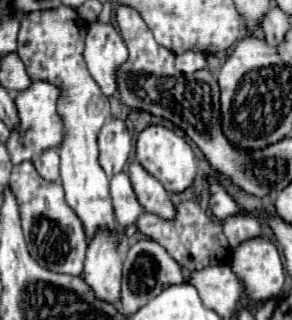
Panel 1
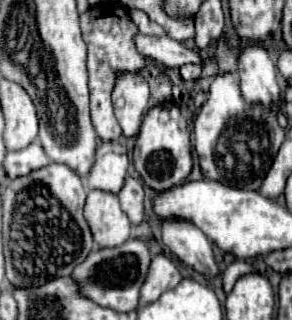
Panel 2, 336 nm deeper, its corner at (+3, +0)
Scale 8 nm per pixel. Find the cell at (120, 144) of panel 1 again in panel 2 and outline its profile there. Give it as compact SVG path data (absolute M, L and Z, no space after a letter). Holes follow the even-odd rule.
M106 1L96 7L90 7L80 15L82 39L88 45L88 85L90 85L90 113L96 135L100 139L118 141L122 137L122 129L112 111L112 89L120 75L140 73L146 65L146 59L138 53L134 45L134 37L138 35L138 27L134 25L128 9L118 1Z

